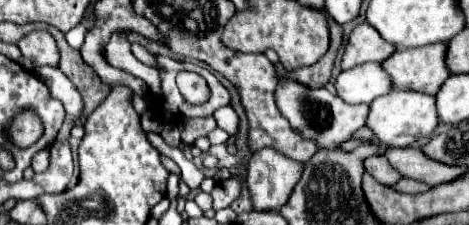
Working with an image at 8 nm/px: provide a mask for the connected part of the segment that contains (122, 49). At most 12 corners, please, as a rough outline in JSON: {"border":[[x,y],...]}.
{"border":[[114,32],[106,58],[114,68],[142,78],[158,92],[158,72],[132,56],[124,32]]}

